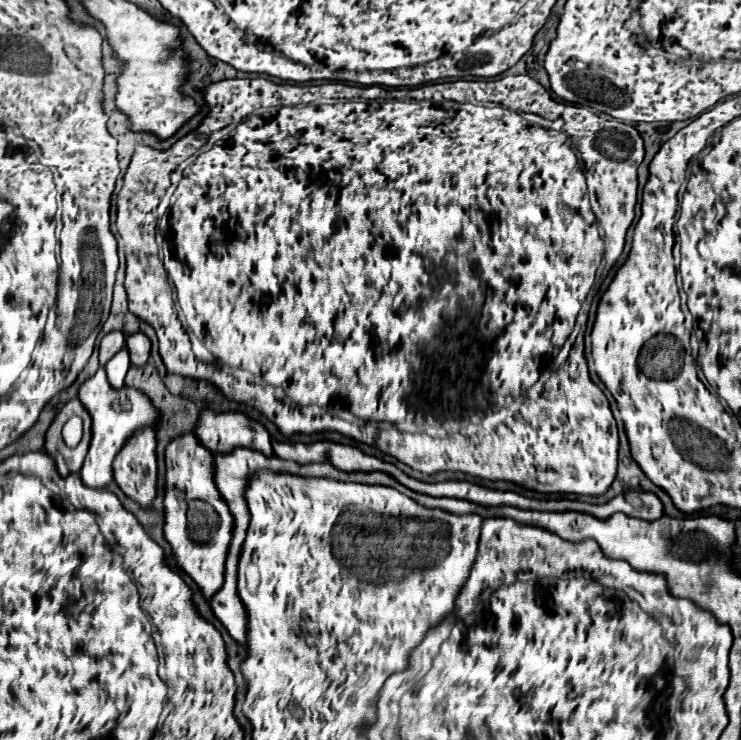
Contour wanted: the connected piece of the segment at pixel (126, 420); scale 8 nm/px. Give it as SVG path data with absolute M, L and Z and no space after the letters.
M98 369L94 377L86 379L80 385L78 399L92 417L92 441L90 441L90 449L84 459L84 465L80 469L80 479L86 487L102 489L112 481L112 461L120 451L120 445L124 445L124 441L132 433L136 433L136 429L144 429L144 425L156 427L158 411L150 405L148 397L144 397L136 389L130 389L130 387L122 387L120 391L112 389L106 381L104 369Z

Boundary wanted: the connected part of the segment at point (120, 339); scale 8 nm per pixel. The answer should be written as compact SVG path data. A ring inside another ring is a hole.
M112 331L100 343L100 365L104 367L124 347L124 333Z

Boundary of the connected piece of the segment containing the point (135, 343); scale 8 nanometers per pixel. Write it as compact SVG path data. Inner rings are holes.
M132 333L126 337L126 349L130 353L130 363L140 367L146 365L150 357L150 341L144 333Z

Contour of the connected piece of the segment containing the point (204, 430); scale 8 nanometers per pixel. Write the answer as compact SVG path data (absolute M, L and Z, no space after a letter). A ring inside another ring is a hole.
M202 409L192 433L210 453L230 453L236 447L246 447L268 457L272 455L270 435L264 425L248 419L240 411L216 413Z

